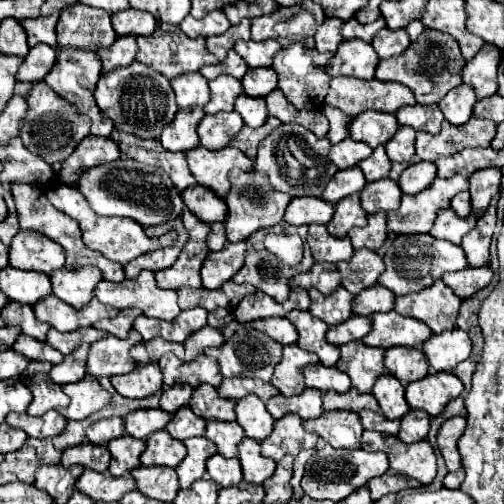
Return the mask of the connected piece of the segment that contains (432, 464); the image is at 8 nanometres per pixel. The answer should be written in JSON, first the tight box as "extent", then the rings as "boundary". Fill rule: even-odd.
{"extent":[362,431,436,485],"boundary":[[[364,431],[362,435],[362,449],[364,451],[384,451],[388,455],[390,461],[390,469],[394,473],[404,473],[408,477],[418,479],[420,483],[428,485],[432,483],[432,479],[436,477],[436,453],[432,449],[432,445],[428,441],[420,441],[420,443],[404,443],[394,435],[386,435],[386,433],[376,433],[376,431]]]}

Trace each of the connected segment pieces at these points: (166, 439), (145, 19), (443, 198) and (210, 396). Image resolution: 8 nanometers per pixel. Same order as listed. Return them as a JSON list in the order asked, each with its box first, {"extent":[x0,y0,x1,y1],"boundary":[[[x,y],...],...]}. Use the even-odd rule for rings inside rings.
[{"extent":[140,431,186,467],"boundary":[[[166,431],[154,433],[146,439],[146,451],[140,455],[142,465],[164,465],[176,467],[186,457],[186,447],[182,441],[176,441]]]},{"extent":[112,9,158,37],"boundary":[[[124,9],[112,15],[112,25],[120,37],[124,35],[152,35],[158,21],[150,13],[140,13],[136,9]]]},{"extent":[386,177,468,233],"boundary":[[[450,177],[434,179],[432,185],[416,195],[402,195],[402,203],[396,211],[386,213],[388,229],[394,233],[428,233],[436,219],[436,213],[450,207],[450,199],[468,189],[468,179]]]},{"extent":[190,385,236,421],"boundary":[[[198,385],[194,389],[194,395],[190,399],[190,409],[200,415],[202,419],[218,419],[218,421],[232,421],[236,419],[234,415],[234,399],[222,399],[212,385]]]}]

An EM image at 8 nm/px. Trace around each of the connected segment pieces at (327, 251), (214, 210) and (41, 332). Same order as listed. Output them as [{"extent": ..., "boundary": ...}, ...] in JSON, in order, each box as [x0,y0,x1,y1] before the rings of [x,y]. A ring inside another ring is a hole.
[{"extent":[308,225,354,263],"boundary":[[[310,225],[308,245],[312,249],[314,261],[340,263],[340,261],[348,261],[348,257],[354,255],[350,239],[348,237],[342,237],[342,239],[332,237],[324,225]],[[328,259],[340,259],[340,261],[328,261]]]},{"extent":[182,185,228,225],"boundary":[[[194,185],[194,187],[184,189],[182,199],[184,199],[184,205],[196,217],[200,217],[200,221],[208,225],[224,223],[224,219],[228,217],[226,203],[220,201],[220,197],[216,197],[210,189],[204,189],[204,185]]]},{"extent":[2,301,50,341],"boundary":[[[10,301],[8,307],[2,309],[2,319],[6,325],[16,325],[22,329],[22,333],[36,337],[38,341],[44,341],[50,329],[50,325],[42,325],[40,321],[36,321],[30,305],[20,305],[16,301]]]}]

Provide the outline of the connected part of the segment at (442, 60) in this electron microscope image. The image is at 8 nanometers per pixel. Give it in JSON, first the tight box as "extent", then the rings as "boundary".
{"extent":[376,29,466,105],"boundary":[[[424,29],[424,33],[418,37],[418,41],[412,43],[400,57],[384,59],[378,63],[376,79],[396,81],[400,85],[406,85],[412,89],[412,93],[420,105],[436,105],[450,89],[454,89],[462,83],[460,73],[462,73],[464,63],[466,61],[462,59],[460,49],[458,49],[456,41],[452,41],[452,37],[448,37],[440,31]]]}

